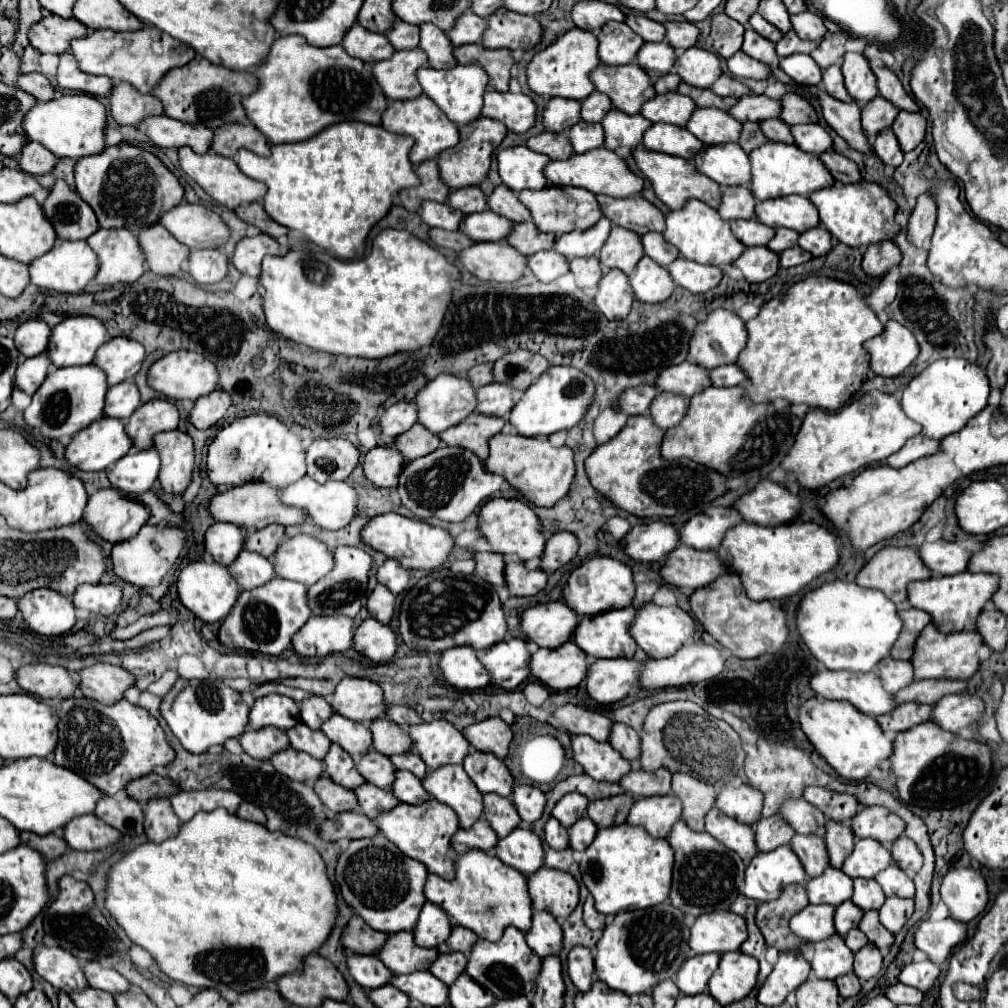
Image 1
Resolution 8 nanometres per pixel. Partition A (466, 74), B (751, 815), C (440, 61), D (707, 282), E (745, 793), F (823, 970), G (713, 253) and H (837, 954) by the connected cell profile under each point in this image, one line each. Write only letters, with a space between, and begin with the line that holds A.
A
B E
C
D
F H
G

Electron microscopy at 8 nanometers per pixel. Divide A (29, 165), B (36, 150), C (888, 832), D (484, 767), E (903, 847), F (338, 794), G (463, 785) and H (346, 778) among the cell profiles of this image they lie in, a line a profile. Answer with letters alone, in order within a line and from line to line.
A B
C
D
E
F
G
H

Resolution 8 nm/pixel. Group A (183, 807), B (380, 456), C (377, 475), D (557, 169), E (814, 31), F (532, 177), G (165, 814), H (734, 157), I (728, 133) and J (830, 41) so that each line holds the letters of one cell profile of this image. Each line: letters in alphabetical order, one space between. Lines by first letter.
A
B C
D
E
F
G
H
I
J

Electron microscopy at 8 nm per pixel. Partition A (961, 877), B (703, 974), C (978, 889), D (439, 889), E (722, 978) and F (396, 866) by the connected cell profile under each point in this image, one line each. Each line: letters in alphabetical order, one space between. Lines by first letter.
A C
B
D
E
F

